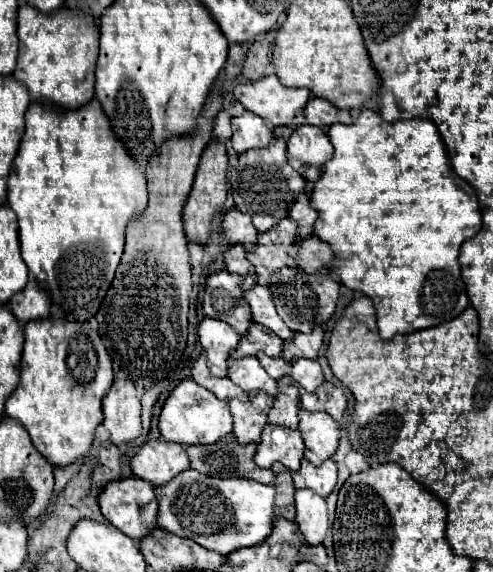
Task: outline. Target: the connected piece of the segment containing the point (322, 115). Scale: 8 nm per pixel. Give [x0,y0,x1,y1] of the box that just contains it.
[304,98,352,126]

